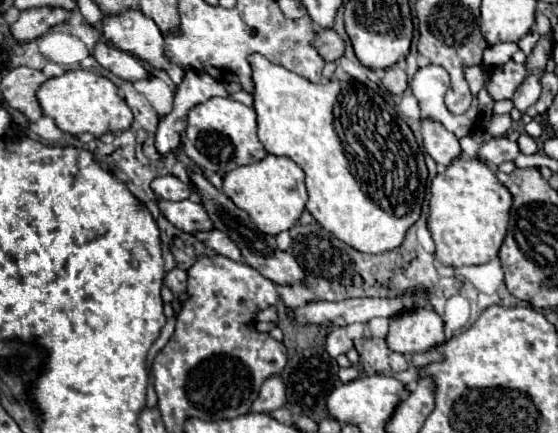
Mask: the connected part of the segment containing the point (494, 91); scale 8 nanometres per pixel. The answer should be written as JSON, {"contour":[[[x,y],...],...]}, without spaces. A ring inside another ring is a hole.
{"contour":[[[510,60],[510,62],[506,62],[502,66],[494,66],[490,70],[486,90],[492,100],[508,100],[508,98],[512,98],[514,90],[522,84],[524,78],[526,78],[526,66]]]}

